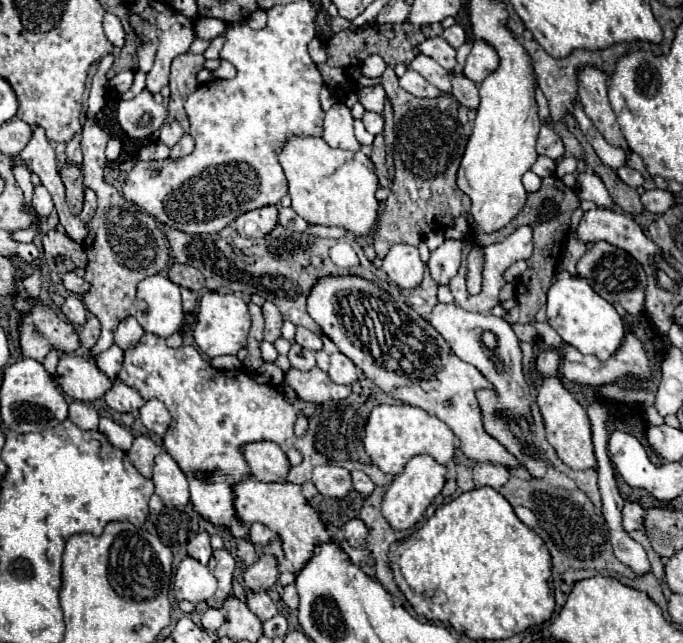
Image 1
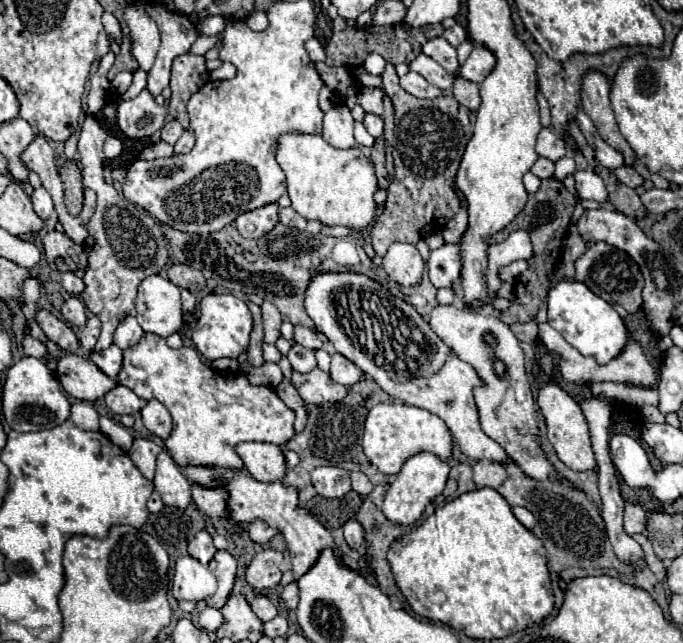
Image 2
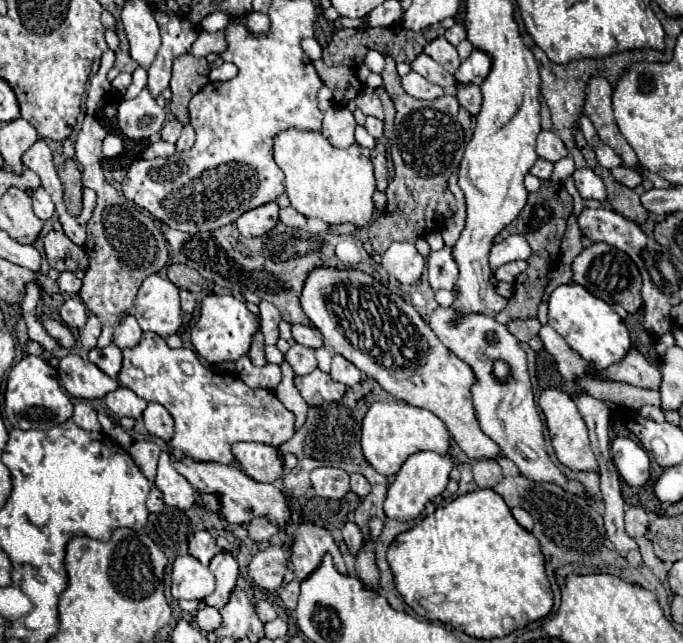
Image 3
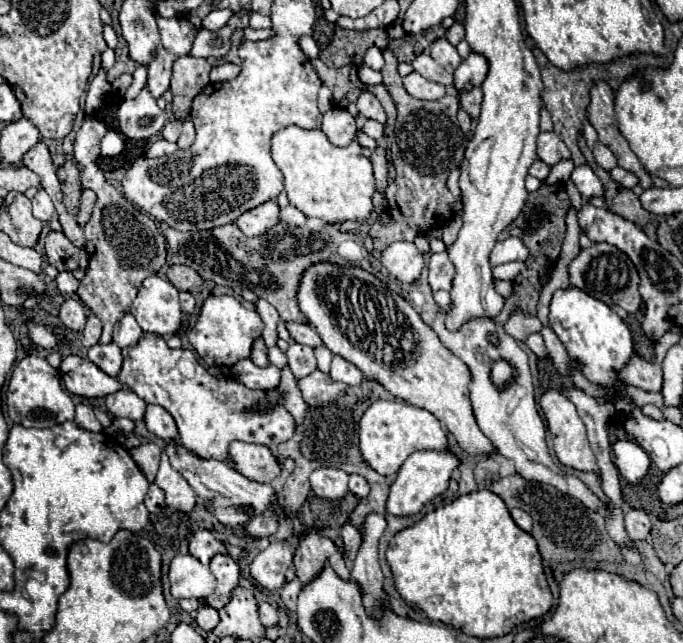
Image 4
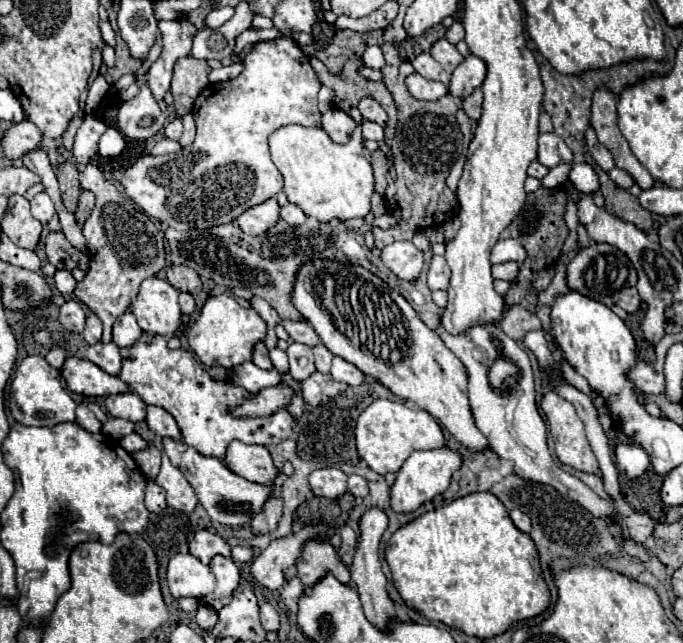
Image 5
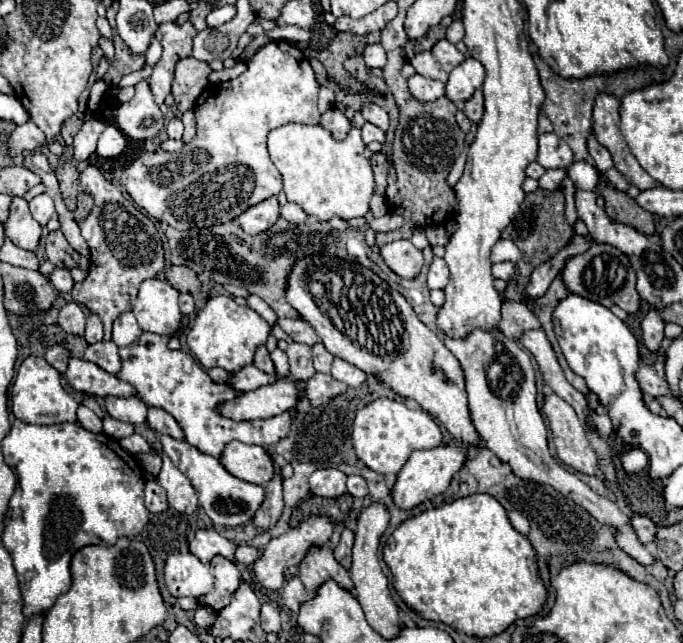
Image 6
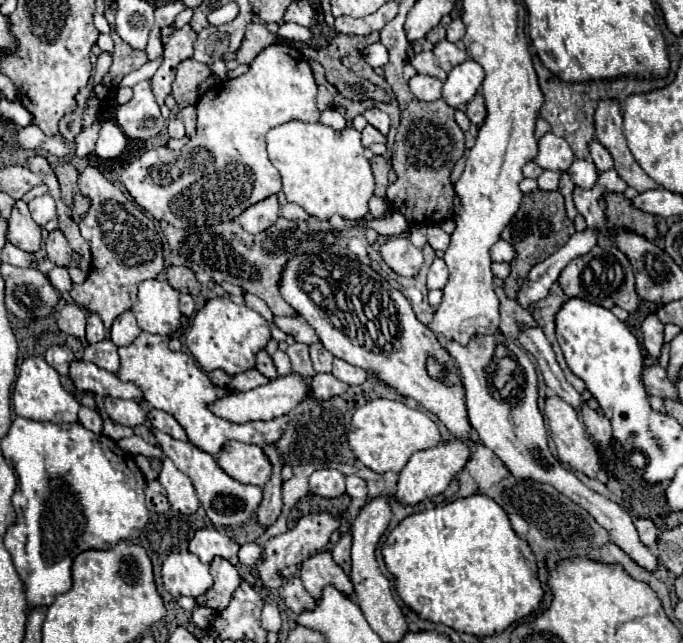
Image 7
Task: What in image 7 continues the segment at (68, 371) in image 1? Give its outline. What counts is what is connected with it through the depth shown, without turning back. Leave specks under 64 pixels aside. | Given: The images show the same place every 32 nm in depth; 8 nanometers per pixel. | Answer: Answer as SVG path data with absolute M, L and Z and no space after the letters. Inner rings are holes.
M82 360L72 362L70 364L70 378L72 378L74 386L78 390L84 390L84 392L126 398L126 400L134 400L138 404L144 402L142 390L136 384L124 382L116 374L102 370L92 362L82 362Z

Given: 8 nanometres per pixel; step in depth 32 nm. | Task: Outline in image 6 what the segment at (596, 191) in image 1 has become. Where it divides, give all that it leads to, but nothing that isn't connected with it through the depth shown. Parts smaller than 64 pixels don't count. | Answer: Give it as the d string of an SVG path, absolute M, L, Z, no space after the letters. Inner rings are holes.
M574 162L568 168L568 176L580 190L594 190L598 184L598 170L590 162Z

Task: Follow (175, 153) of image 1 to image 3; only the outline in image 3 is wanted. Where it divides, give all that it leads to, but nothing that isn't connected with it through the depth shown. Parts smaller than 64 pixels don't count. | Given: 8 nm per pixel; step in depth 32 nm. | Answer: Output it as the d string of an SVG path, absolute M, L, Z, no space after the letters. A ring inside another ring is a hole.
M186 124L182 128L182 136L176 142L176 150L188 150L188 148L192 148L192 144L194 144L194 128L192 128L192 124Z

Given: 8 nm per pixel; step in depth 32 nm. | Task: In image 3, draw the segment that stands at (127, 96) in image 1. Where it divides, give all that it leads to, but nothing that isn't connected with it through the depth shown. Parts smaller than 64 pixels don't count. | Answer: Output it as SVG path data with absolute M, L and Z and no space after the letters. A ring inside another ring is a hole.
M140 66L132 74L132 83L123 95L124 100L134 99L147 86L147 71Z

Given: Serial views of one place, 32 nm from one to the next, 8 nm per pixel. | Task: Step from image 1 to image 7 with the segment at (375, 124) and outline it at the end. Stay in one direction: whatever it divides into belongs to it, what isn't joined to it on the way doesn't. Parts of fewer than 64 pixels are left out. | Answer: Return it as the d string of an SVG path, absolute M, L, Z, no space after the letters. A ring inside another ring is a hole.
M370 124L362 130L362 146L364 148L370 148L372 144L376 144L376 142L386 142L386 138L384 136L380 136L380 132L376 132L376 128L372 128Z

